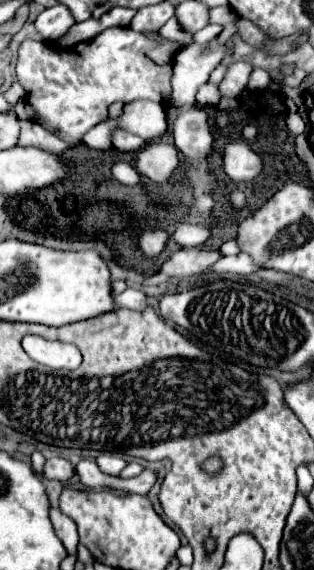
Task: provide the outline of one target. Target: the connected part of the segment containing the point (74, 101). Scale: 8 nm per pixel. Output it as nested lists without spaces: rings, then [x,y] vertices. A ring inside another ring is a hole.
[[[110,27],[102,31],[98,37],[78,43],[68,49],[56,49],[56,45],[48,45],[44,41],[24,41],[20,47],[20,57],[16,65],[18,81],[26,89],[28,103],[36,109],[36,113],[44,119],[48,127],[56,131],[56,135],[68,143],[78,145],[84,133],[92,127],[108,119],[108,105],[112,103],[132,103],[136,99],[150,99],[168,103],[170,101],[170,79],[172,79],[172,45],[156,43],[144,33],[136,33],[130,27]]]

